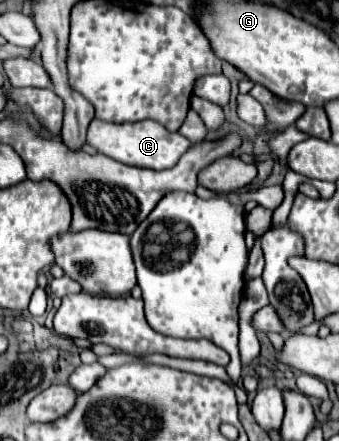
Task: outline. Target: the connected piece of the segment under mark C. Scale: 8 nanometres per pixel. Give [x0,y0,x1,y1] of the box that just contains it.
[87,119,191,169]

